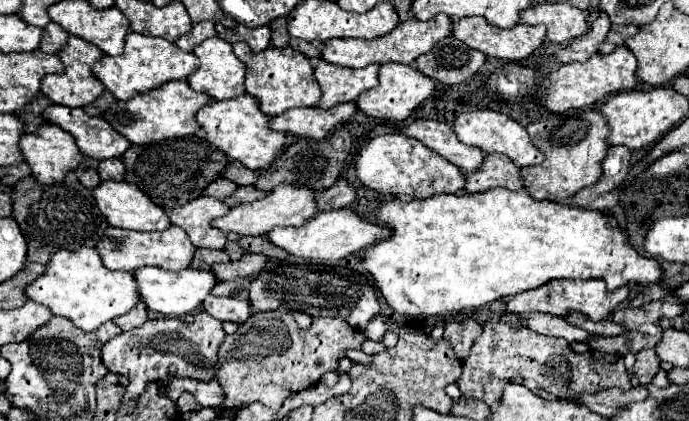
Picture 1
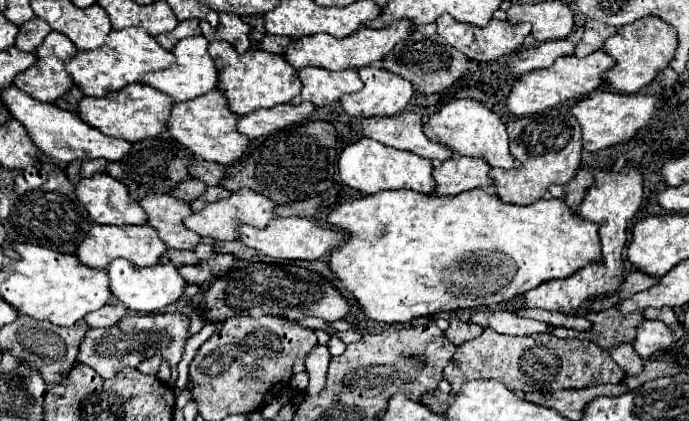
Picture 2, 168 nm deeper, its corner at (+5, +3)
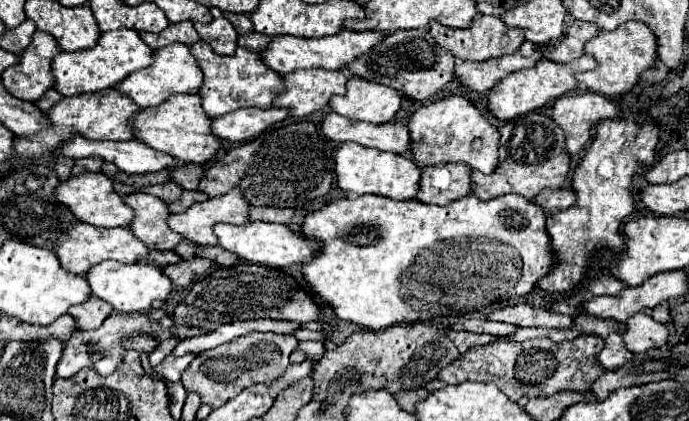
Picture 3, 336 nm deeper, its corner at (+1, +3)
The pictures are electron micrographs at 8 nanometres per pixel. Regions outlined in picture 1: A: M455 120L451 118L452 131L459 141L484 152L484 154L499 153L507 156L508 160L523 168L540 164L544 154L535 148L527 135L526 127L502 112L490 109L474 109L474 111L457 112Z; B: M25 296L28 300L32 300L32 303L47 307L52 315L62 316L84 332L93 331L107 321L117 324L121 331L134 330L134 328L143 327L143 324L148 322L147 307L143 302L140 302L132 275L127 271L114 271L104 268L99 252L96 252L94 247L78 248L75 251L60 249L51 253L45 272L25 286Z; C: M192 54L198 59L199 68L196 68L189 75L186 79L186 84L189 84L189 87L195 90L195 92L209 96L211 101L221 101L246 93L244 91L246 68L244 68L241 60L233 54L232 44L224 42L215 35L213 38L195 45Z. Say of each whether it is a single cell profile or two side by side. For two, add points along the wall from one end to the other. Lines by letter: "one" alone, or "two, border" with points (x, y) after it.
A: one
B: two, border (139, 302), (135, 303), (121, 315), (116, 315), (111, 320)
C: one

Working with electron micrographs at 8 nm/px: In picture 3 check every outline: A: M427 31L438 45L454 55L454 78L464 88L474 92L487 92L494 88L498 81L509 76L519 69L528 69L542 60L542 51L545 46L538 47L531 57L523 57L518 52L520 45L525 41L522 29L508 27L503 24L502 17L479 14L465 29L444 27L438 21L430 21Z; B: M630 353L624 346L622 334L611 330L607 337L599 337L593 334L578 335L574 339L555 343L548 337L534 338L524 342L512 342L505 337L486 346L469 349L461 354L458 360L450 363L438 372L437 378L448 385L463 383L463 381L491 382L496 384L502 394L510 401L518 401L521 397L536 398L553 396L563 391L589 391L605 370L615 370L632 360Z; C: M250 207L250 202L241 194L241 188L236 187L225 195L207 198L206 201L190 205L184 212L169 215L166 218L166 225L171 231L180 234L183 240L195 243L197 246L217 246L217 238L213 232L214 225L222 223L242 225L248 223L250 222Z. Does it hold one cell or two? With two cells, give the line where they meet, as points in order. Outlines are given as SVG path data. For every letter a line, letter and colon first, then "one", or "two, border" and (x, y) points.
A: two, border (517, 52), (514, 51), (478, 61), (455, 58)
B: two, border (603, 337), (602, 348), (597, 353), (596, 359), (605, 369)
C: one

